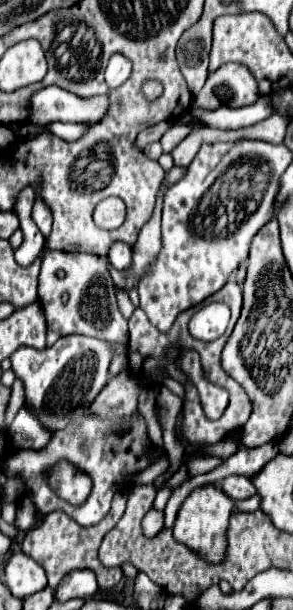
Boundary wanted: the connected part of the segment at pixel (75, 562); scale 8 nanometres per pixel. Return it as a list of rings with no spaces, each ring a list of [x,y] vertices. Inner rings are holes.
[[[116,495],[114,503],[112,503],[112,509],[102,519],[102,523],[90,527],[82,527],[70,517],[66,517],[62,511],[54,511],[50,515],[46,515],[40,525],[36,525],[30,531],[26,531],[26,537],[24,537],[24,543],[22,543],[22,551],[26,555],[30,555],[32,559],[36,559],[46,569],[50,585],[58,585],[62,581],[62,577],[68,571],[72,571],[72,569],[88,567],[88,569],[92,569],[96,573],[100,589],[110,589],[122,579],[122,569],[120,567],[104,567],[100,563],[100,559],[98,559],[98,549],[100,549],[100,543],[102,543],[104,535],[110,529],[114,529],[116,523],[120,521],[124,509],[126,509],[126,495]]]

